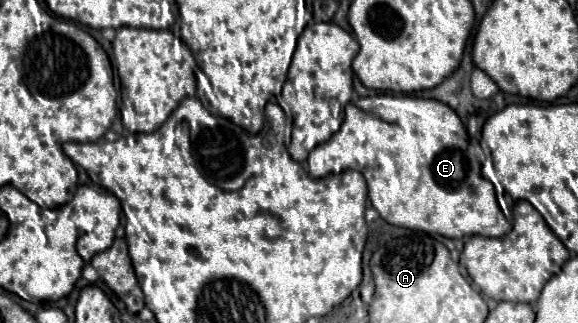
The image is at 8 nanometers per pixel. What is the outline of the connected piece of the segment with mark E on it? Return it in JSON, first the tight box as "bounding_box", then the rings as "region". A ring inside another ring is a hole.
{"bounding_box":[308,93,512,238],"region":[[[378,93],[346,104],[340,130],[330,140],[318,144],[308,156],[308,172],[312,178],[322,178],[342,170],[358,170],[366,178],[368,198],[388,224],[446,238],[464,238],[474,234],[504,236],[512,230],[496,202],[492,182],[482,178],[476,158],[468,160],[468,134],[462,120],[444,102],[424,100],[410,94]]]}

